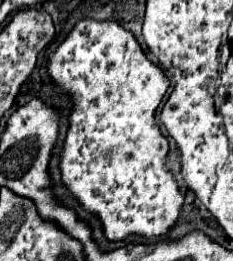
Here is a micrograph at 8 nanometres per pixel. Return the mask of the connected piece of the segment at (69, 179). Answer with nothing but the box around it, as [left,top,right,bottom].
[46,19,184,241]

